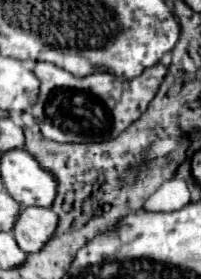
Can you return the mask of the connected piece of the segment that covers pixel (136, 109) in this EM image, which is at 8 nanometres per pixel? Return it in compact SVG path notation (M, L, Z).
M38 62L34 74L40 80L40 96L30 114L36 118L42 134L54 142L88 144L112 140L144 114L166 72L166 66L156 64L154 68L146 68L138 78L120 82L108 72L76 78L54 64Z

